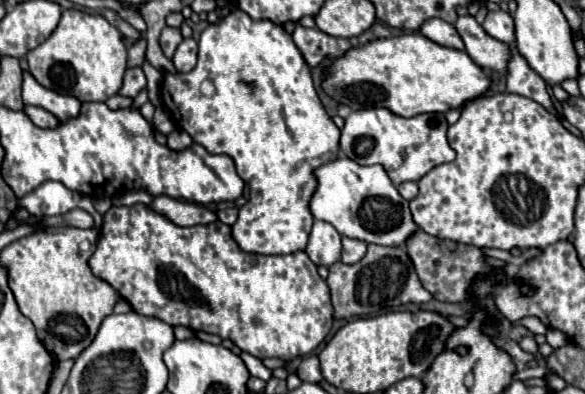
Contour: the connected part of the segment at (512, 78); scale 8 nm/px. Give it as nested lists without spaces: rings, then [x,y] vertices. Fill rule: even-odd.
[[[515,44],[509,46],[509,54],[511,58],[507,62],[507,92],[533,98],[535,102],[539,102],[541,106],[555,114],[545,80],[527,64],[527,60],[519,54]]]

